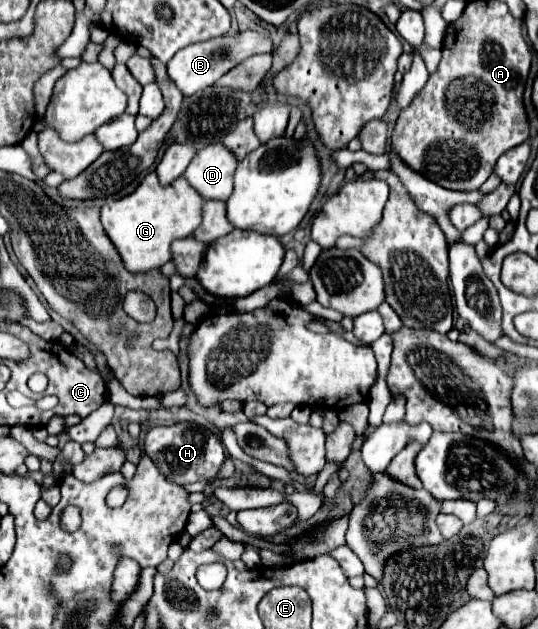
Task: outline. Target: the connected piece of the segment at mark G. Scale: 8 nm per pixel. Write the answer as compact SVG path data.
M149 172L133 194L121 200L111 200L101 208L103 228L123 256L123 262L127 262L129 270L161 268L173 258L173 240L191 236L199 228L201 220L203 196L199 196L199 192L195 192L183 176L173 184L163 186L155 172Z

